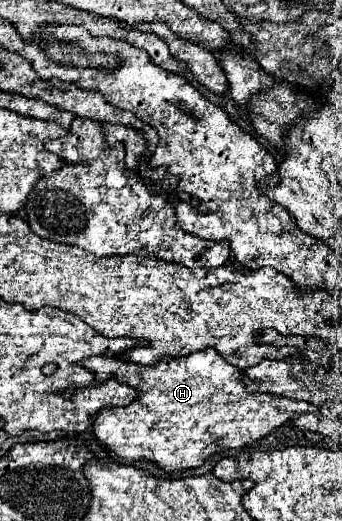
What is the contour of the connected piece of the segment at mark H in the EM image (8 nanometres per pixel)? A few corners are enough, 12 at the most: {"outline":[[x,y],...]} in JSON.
{"outline":[[215,349],[155,365],[103,355],[143,393],[91,427],[165,473],[269,435],[305,407],[249,395]]}

